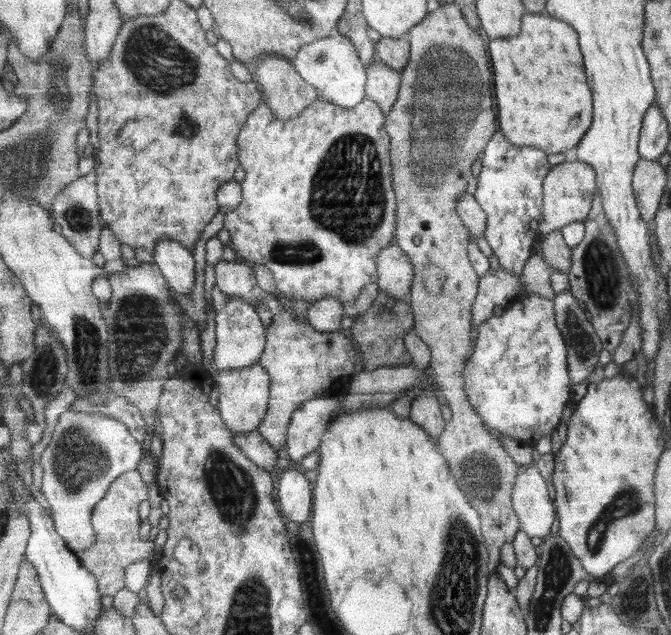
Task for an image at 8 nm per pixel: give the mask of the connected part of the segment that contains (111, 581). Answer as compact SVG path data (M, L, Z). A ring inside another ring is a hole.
M139 470L123 473L107 491L105 498L95 507L92 523L98 534L98 541L86 552L77 554L82 565L90 570L99 583L101 595L114 597L126 586L126 568L140 560L153 560L158 555L153 541L142 538L140 506L149 498L149 488L141 478Z

